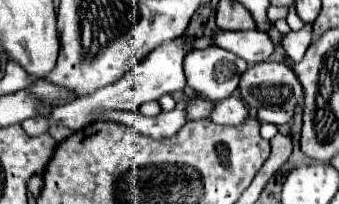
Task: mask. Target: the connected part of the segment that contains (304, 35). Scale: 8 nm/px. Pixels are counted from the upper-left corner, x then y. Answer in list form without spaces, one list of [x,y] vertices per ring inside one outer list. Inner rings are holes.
[[[305,25],[301,31],[297,31],[293,35],[281,35],[279,45],[285,49],[285,53],[293,61],[299,61],[299,59],[303,59],[303,55],[307,51],[307,47],[311,45],[311,41],[313,41],[313,27]]]

